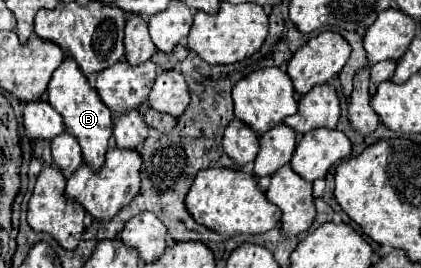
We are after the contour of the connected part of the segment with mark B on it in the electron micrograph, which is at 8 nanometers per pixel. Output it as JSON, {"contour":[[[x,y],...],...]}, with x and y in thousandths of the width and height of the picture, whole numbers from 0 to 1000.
{"contour":[[[152,220],[152,235],[128,265],[119,310],[114,310],[114,384],[147,429],[157,489],[185,519],[195,549],[200,608],[219,638],[238,638],[247,616],[247,578],[261,549],[266,511],[266,422],[261,407],[233,369],[233,347],[214,325],[209,295],[185,265],[185,243],[176,220]]]}

